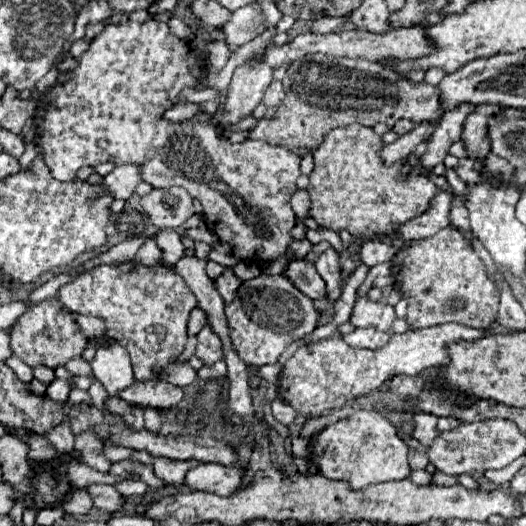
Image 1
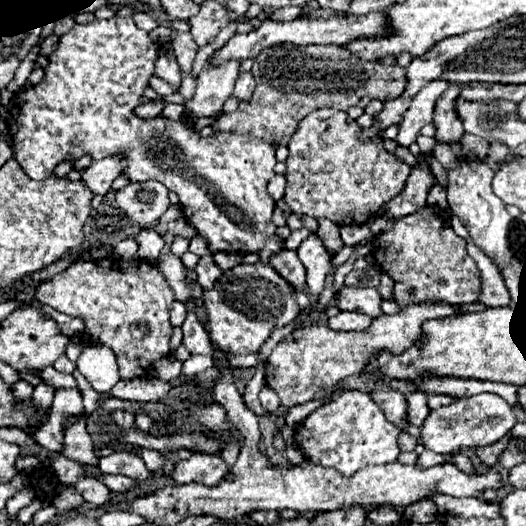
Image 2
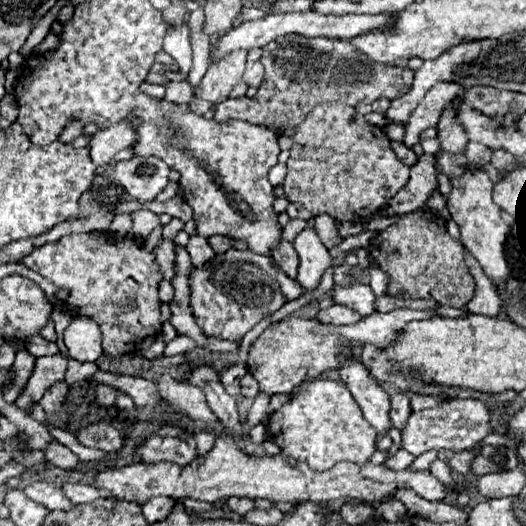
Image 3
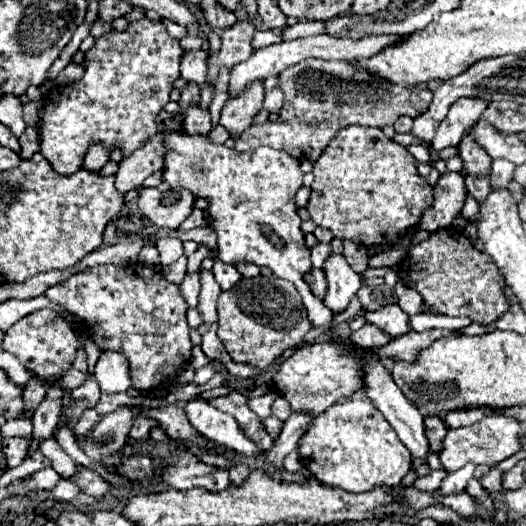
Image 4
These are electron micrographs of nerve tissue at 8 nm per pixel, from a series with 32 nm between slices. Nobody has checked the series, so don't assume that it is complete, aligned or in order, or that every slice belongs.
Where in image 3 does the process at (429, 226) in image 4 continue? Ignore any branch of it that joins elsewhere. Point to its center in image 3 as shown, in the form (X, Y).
(424, 182)

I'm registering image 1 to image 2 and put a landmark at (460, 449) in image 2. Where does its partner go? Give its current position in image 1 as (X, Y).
(470, 471)

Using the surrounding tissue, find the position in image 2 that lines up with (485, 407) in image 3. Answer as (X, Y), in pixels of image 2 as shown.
(506, 399)

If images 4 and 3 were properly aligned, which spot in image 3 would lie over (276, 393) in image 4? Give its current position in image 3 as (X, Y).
(245, 368)

